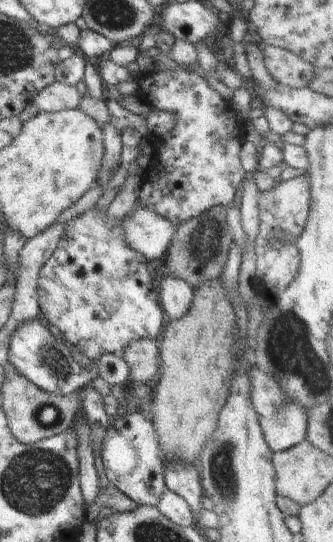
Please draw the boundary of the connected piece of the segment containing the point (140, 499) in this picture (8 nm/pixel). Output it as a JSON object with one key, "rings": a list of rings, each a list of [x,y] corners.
{"rings":[[[140,410],[128,412],[108,430],[101,440],[101,456],[106,478],[120,492],[131,498],[138,506],[158,506],[165,485],[165,466],[153,422]]]}

